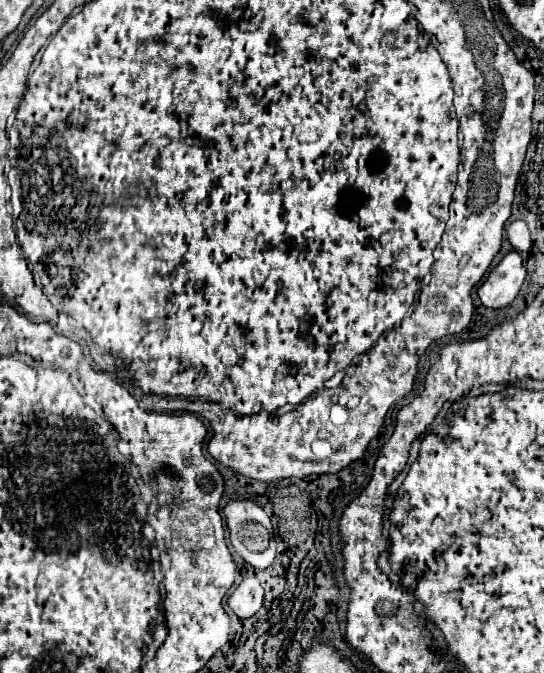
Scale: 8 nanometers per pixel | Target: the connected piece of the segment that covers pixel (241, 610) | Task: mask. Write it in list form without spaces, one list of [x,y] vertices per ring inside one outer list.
[[[245,578],[229,596],[229,606],[239,618],[249,618],[257,614],[263,604],[263,586],[257,578]]]

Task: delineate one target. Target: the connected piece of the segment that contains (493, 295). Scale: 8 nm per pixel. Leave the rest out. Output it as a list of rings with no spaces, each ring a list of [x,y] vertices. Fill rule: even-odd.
[[[513,250],[499,262],[499,266],[495,266],[495,270],[477,290],[477,294],[487,308],[503,308],[513,302],[523,280],[525,268],[521,262],[521,254]]]

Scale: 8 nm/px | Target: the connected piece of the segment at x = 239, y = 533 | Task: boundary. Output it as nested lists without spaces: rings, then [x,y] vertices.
[[[231,498],[223,508],[227,528],[231,534],[231,546],[235,552],[253,568],[267,568],[275,560],[275,534],[271,526],[271,518],[265,514],[265,510],[255,504],[253,500],[245,498]]]

